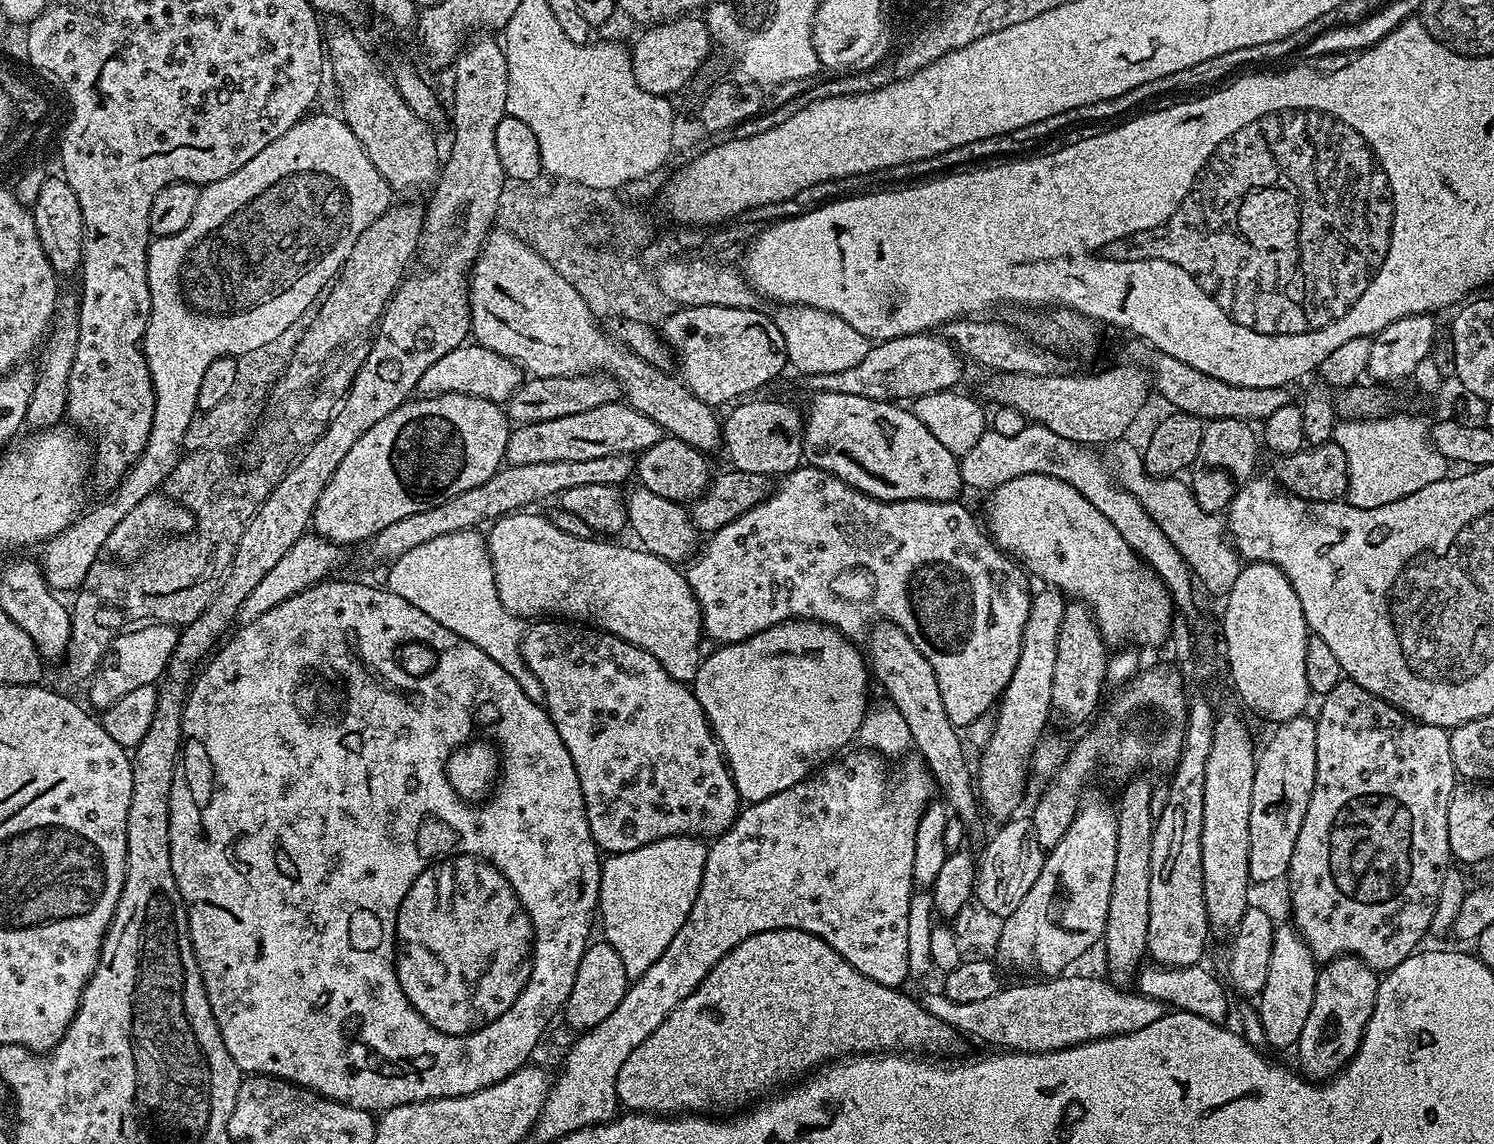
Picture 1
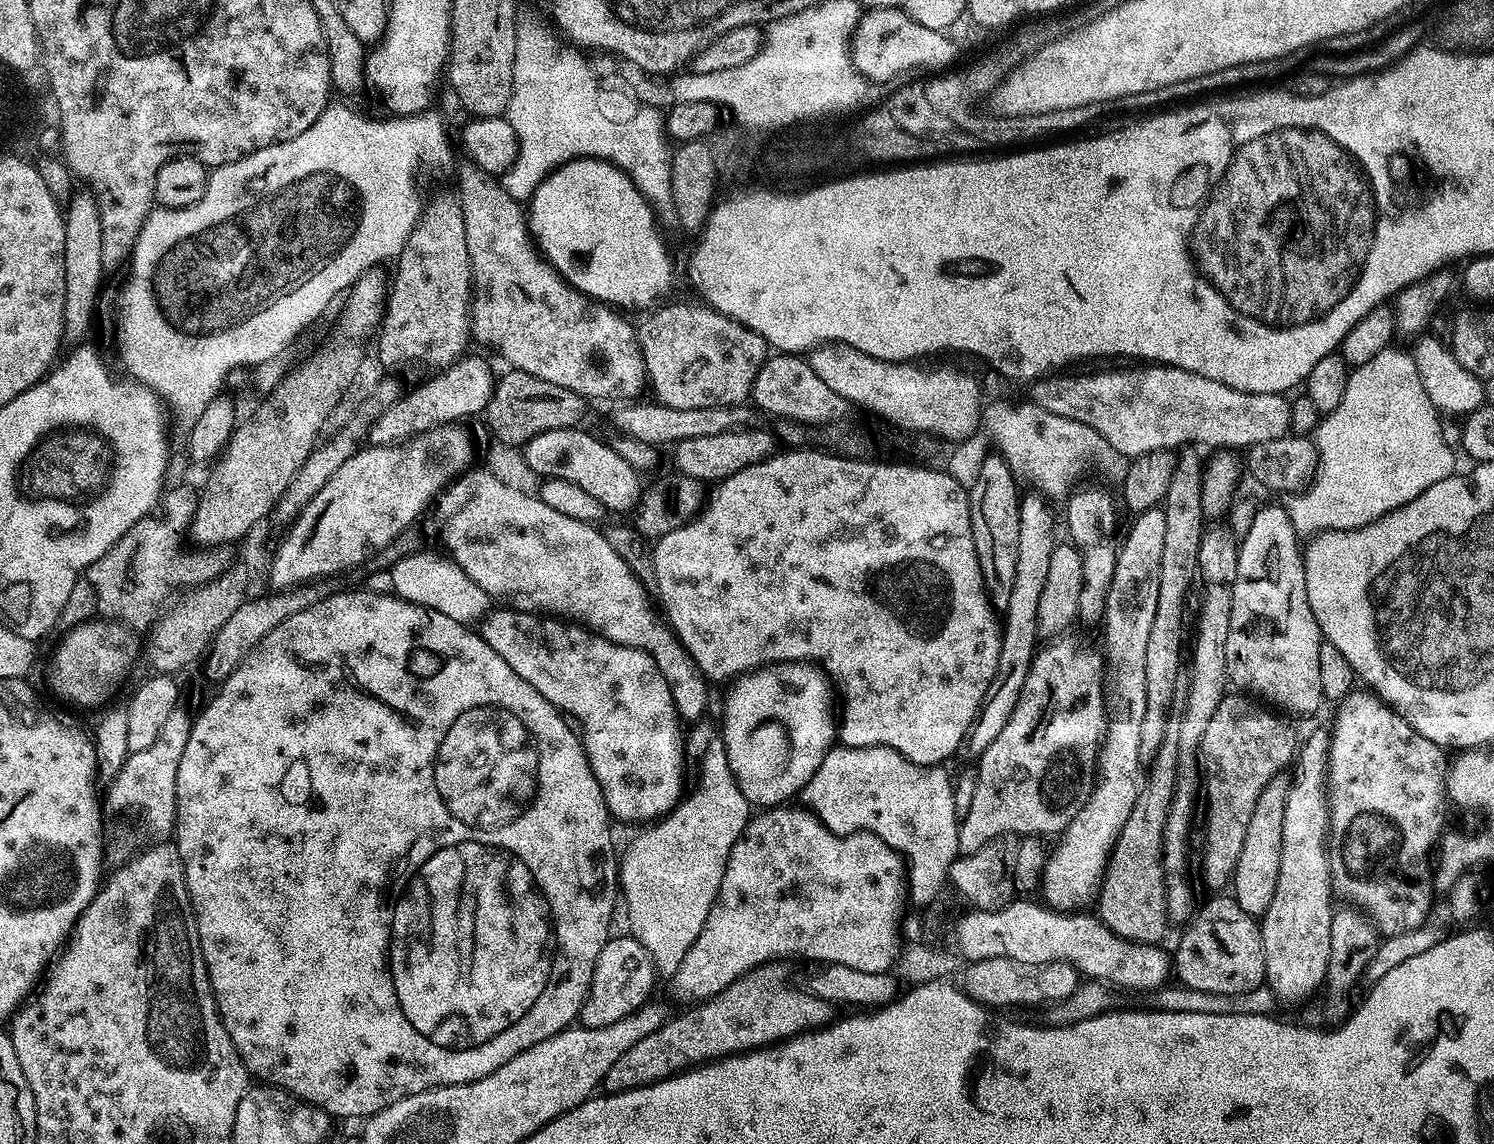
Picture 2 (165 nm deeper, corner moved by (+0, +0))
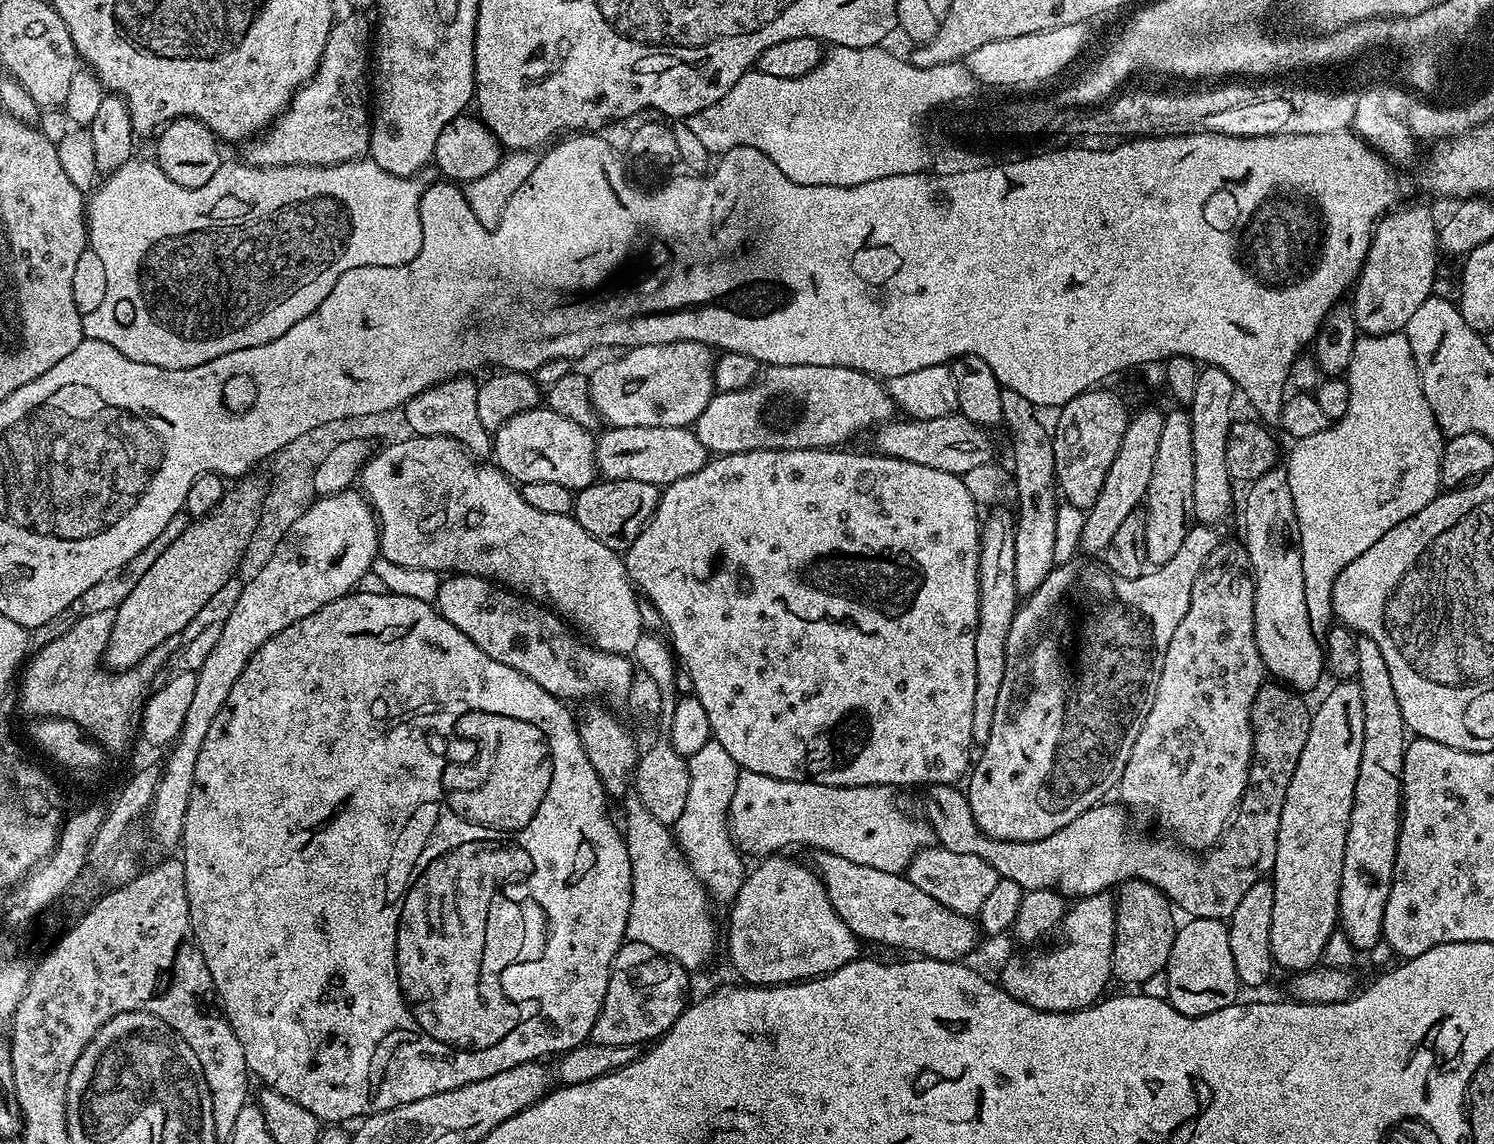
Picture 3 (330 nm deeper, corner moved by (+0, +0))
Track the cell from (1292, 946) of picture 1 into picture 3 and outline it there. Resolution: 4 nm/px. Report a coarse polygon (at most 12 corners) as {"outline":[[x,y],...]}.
{"outline":[[1333,683],[1278,826],[1270,950],[1289,973],[1337,931],[1362,690]]}

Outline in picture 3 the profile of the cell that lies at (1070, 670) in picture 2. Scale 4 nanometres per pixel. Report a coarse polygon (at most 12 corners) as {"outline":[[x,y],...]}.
{"outline":[[1220,544],[1122,578],[1057,563],[1016,609],[966,780],[1034,842],[1119,785]]}

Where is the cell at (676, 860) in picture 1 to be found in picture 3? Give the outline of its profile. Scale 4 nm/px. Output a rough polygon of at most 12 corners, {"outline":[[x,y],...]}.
{"outline":[[709,738],[687,757],[677,844],[713,905],[746,875],[728,829],[742,769]]}

